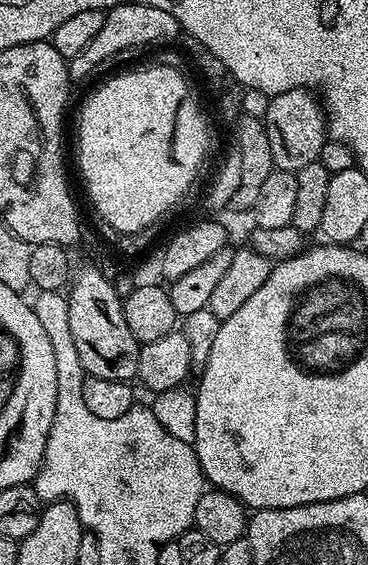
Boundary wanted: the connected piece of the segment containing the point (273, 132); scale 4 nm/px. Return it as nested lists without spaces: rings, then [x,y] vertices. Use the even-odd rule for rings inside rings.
[[[295,88],[271,97],[262,119],[266,138],[270,138],[270,158],[275,171],[296,173],[302,166],[310,166],[310,162],[320,159],[326,139],[326,116],[309,89]]]

